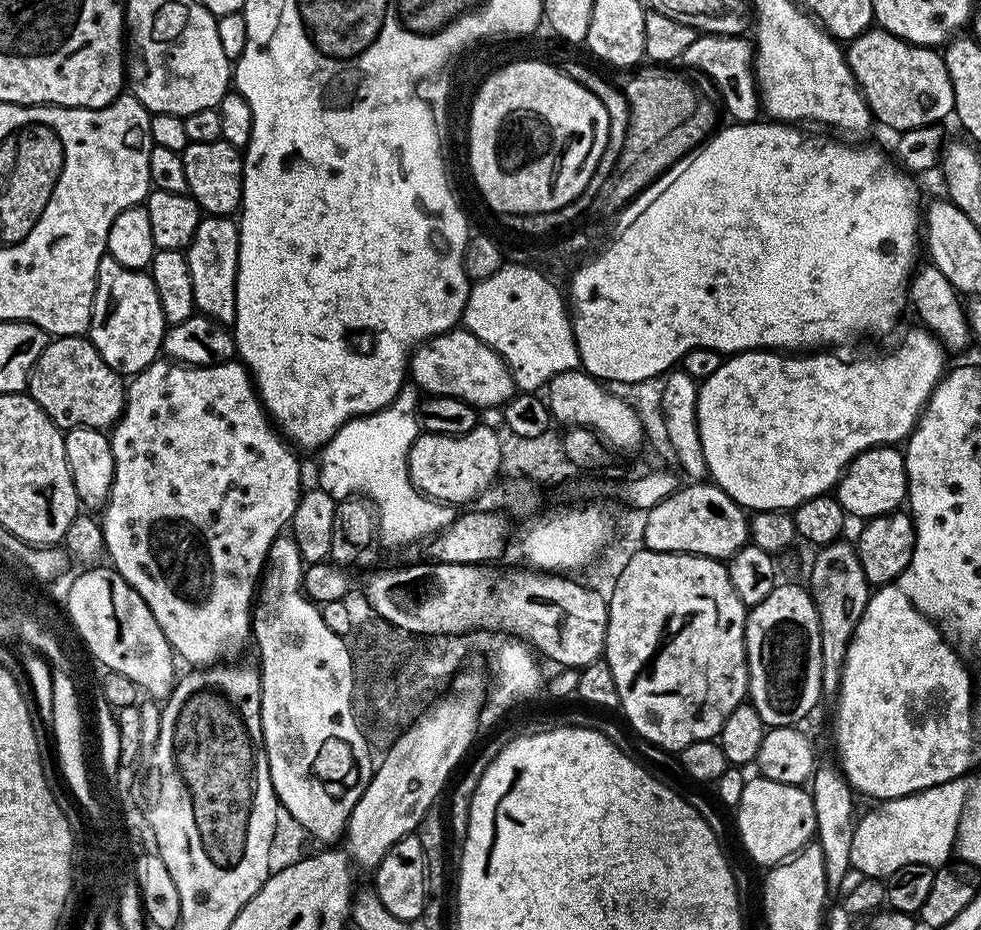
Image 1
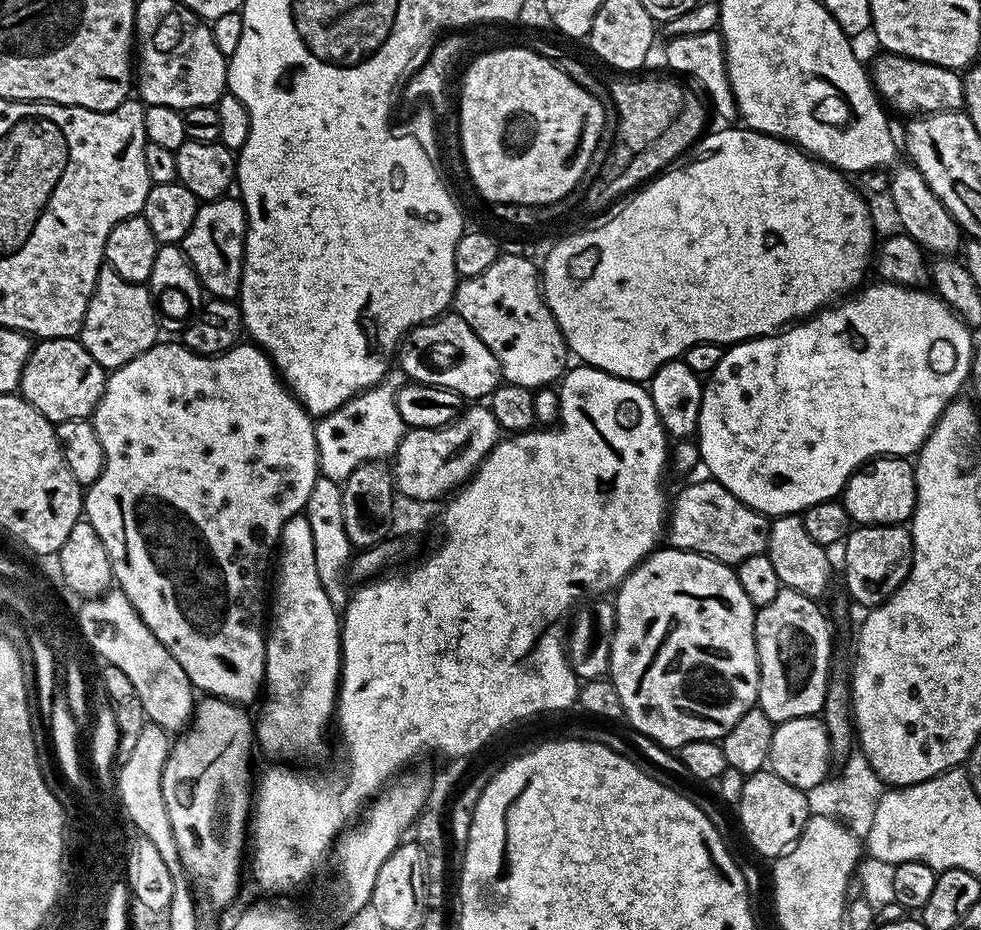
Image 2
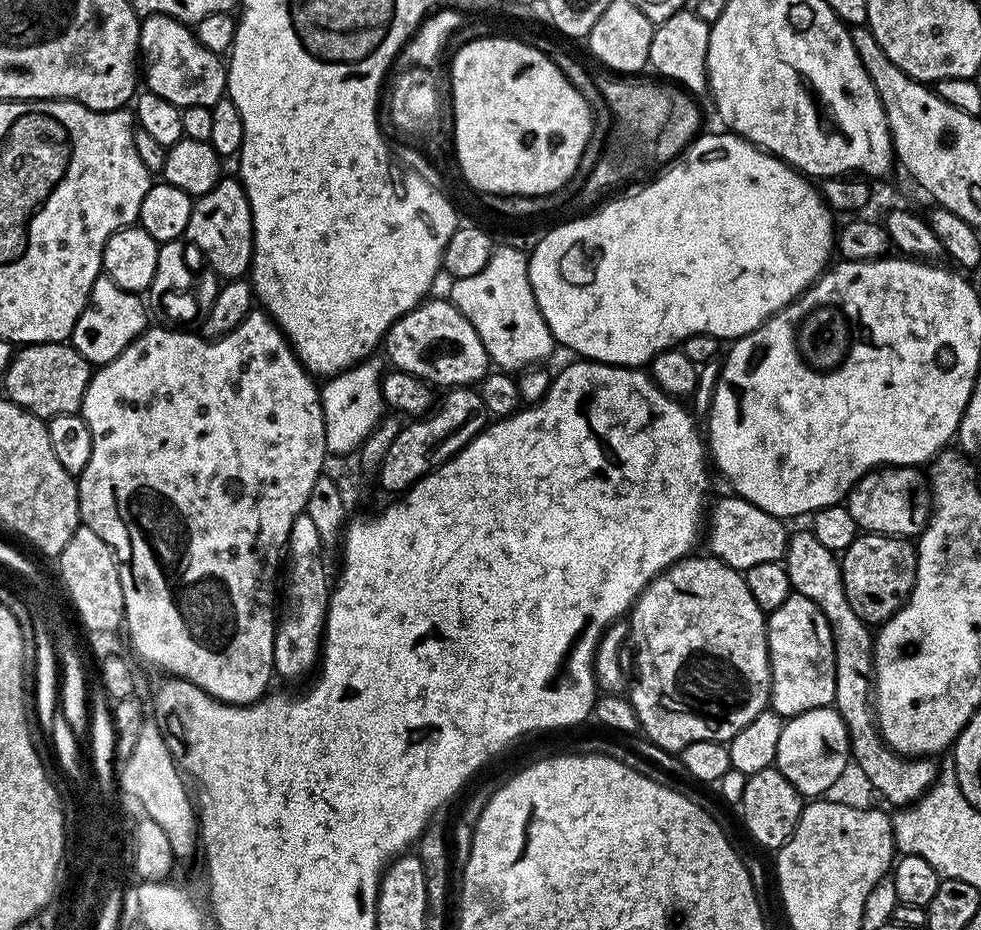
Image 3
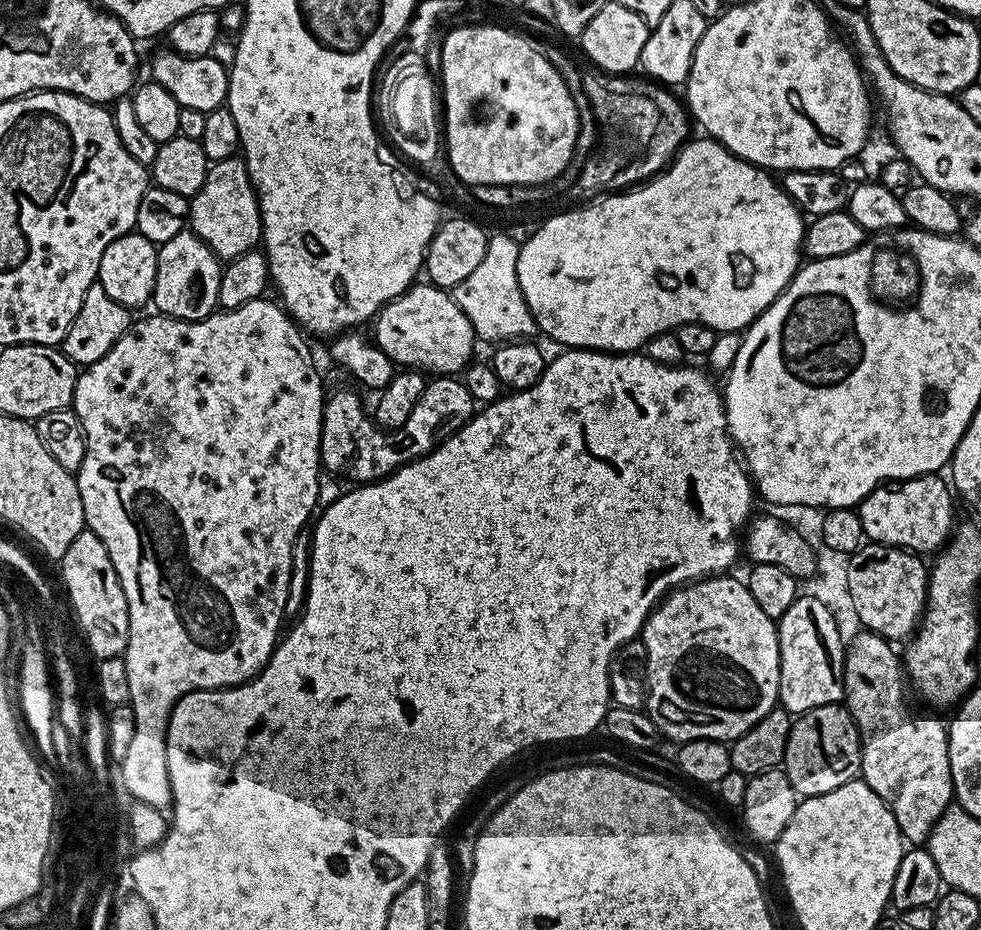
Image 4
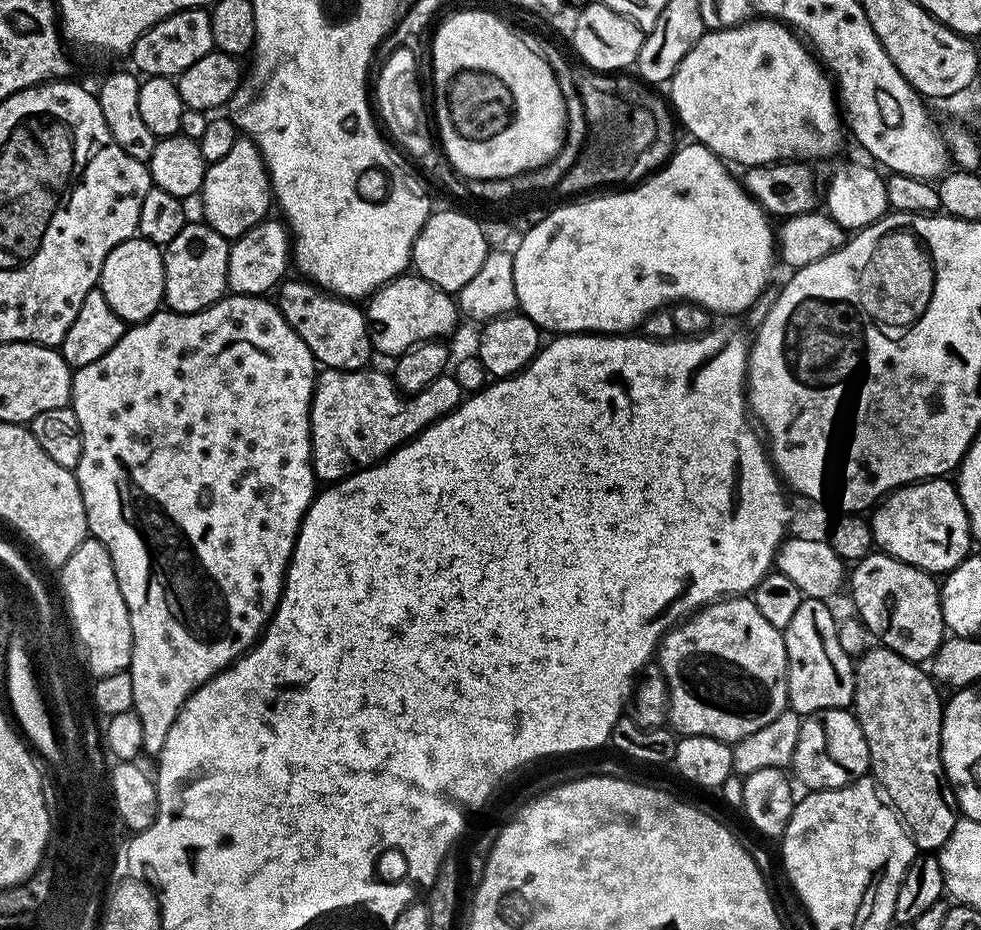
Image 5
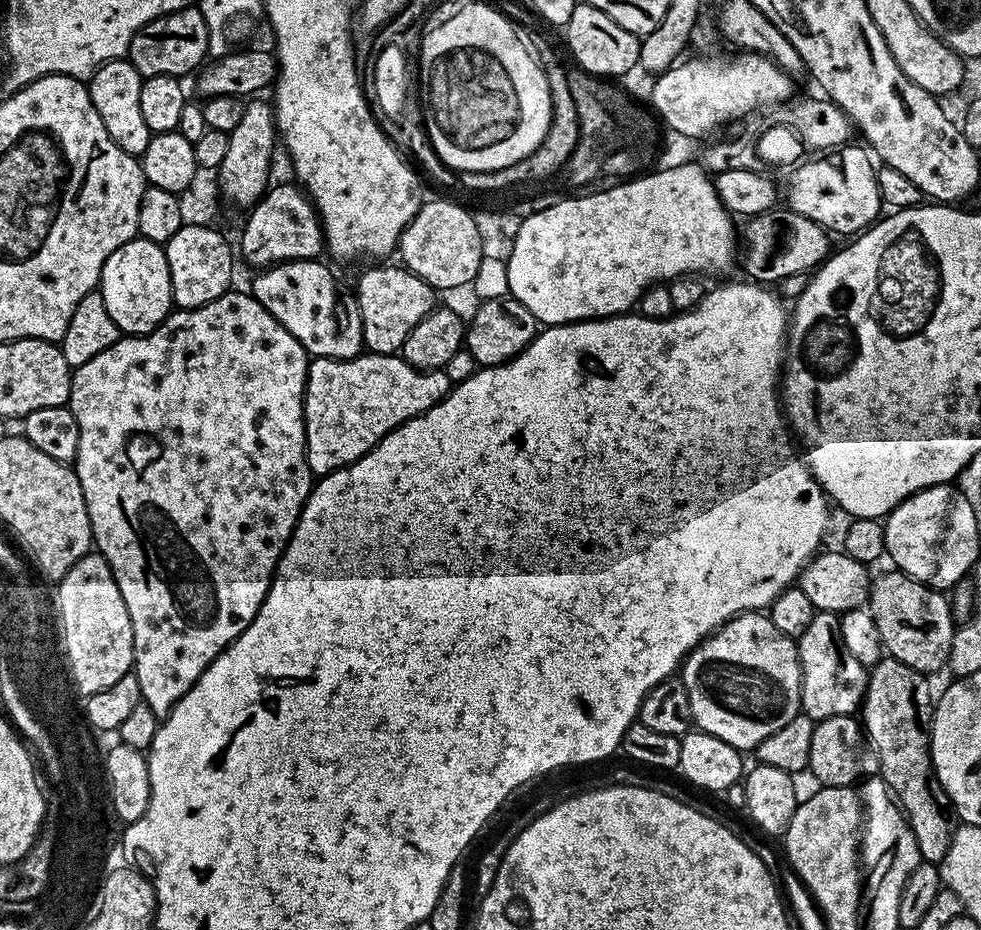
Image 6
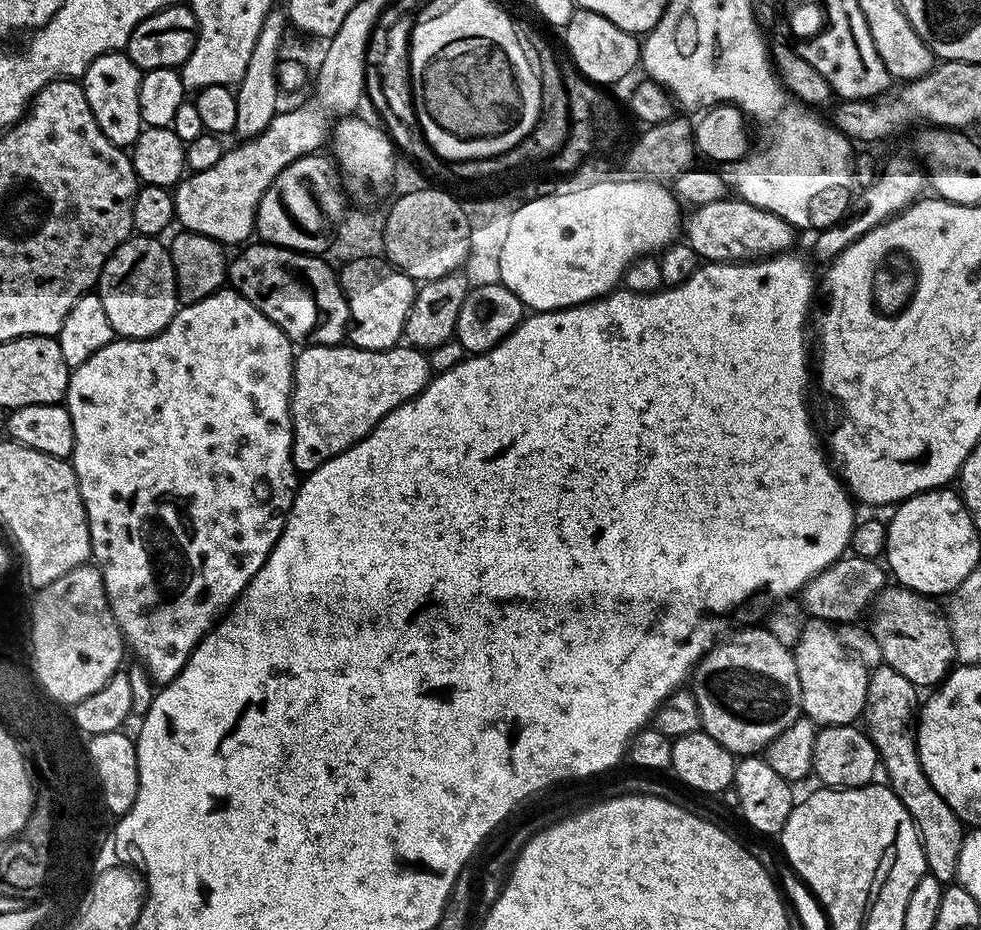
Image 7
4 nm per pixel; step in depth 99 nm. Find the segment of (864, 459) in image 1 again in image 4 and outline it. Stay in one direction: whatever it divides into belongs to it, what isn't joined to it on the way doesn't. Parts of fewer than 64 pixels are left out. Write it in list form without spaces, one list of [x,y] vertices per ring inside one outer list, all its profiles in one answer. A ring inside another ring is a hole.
[[[940,474],[912,476],[909,480],[892,482],[874,489],[858,505],[865,537],[873,544],[907,548],[908,551],[917,554],[939,553],[947,545],[954,531],[954,496],[945,477],[944,480],[942,477]]]

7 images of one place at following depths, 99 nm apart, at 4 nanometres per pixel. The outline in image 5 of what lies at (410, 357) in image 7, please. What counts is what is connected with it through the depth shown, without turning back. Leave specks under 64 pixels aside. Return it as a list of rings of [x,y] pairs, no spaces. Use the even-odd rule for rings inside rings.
[[[324,368],[317,375],[312,394],[312,470],[317,481],[343,480],[353,472],[379,464],[434,421],[450,414],[466,396],[455,378],[445,374],[434,378],[426,390],[396,400],[398,389],[391,375],[387,371],[375,372],[374,368],[353,372]],[[376,400],[388,404],[388,408],[376,408]]]

